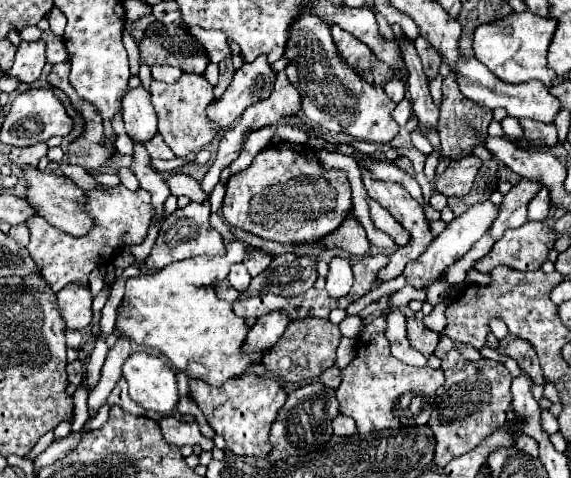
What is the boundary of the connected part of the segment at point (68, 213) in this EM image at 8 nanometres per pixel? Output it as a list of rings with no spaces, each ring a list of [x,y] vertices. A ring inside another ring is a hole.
[[[17,166],[27,182],[27,202],[39,216],[43,216],[51,226],[73,234],[73,236],[83,236],[91,226],[93,220],[83,212],[83,200],[85,200],[85,190],[77,188],[77,184],[67,178],[67,176],[55,176],[55,174],[45,174],[37,166]]]

